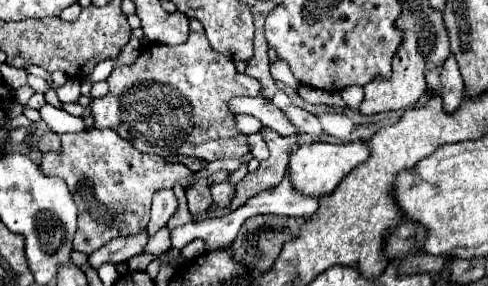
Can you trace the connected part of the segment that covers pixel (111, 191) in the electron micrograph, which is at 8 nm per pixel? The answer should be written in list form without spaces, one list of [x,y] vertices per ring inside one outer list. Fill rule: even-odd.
[[[90,128],[78,134],[62,134],[60,140],[62,140],[62,150],[56,152],[54,162],[42,162],[40,168],[48,176],[62,178],[68,184],[74,204],[78,208],[78,230],[74,234],[72,248],[84,254],[92,254],[100,250],[102,246],[106,246],[110,240],[118,236],[128,236],[128,234],[136,234],[144,230],[150,220],[152,194],[162,188],[172,188],[174,184],[184,186],[186,180],[192,176],[192,170],[188,170],[184,164],[168,162],[166,158],[156,156],[156,154],[142,154],[132,144],[122,140],[114,130],[108,130],[108,128],[104,130]]]

